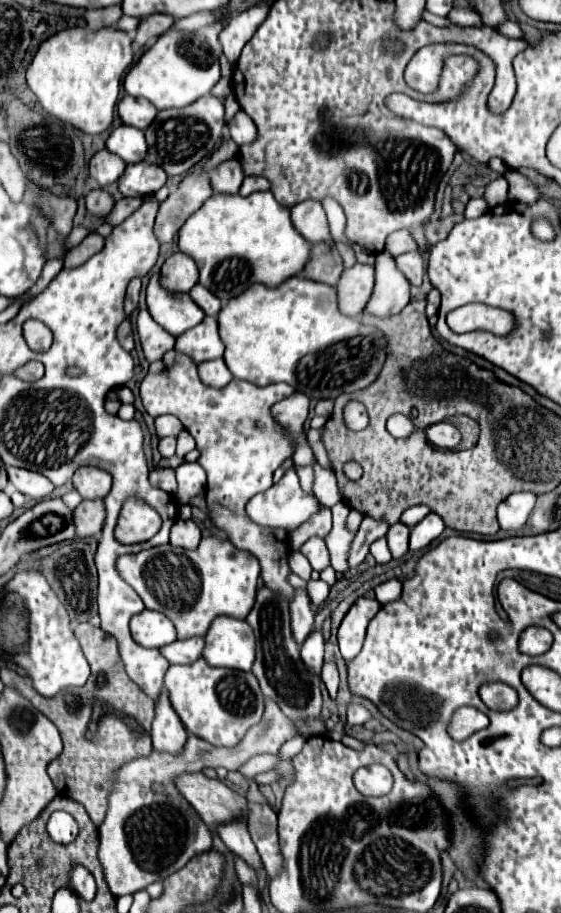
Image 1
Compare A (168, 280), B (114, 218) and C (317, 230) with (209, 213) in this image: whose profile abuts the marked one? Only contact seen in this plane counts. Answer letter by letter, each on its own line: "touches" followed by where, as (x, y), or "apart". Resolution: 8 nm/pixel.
A: touches (192, 260)
B: apart
C: touches (296, 229)

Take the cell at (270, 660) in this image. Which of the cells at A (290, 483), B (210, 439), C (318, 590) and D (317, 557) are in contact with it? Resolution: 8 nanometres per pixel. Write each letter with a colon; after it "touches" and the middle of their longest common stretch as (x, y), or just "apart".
A: apart
B: touches (277, 593)
C: apart
D: apart

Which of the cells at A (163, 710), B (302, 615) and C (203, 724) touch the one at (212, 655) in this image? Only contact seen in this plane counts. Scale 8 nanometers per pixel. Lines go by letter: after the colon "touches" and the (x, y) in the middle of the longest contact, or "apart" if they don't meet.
A: apart
B: apart
C: touches (223, 667)

